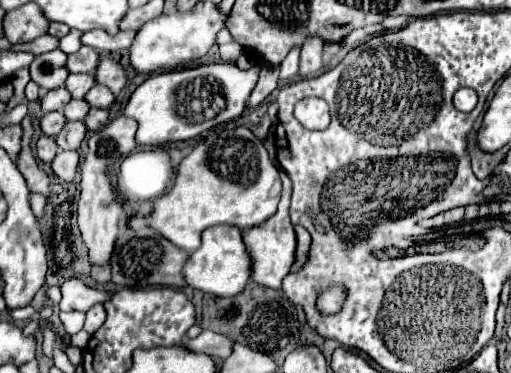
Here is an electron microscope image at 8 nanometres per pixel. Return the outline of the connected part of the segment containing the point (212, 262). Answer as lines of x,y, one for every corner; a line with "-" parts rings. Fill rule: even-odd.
216,225
206,229
202,233
200,249
190,255
184,267
184,277
190,287
196,287
204,293
212,293
218,297
238,295
250,281
250,273
252,273
250,253
246,251
242,231
234,225

